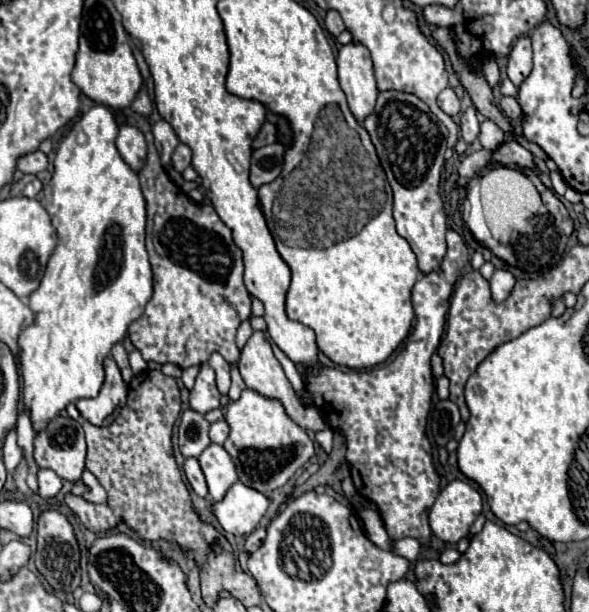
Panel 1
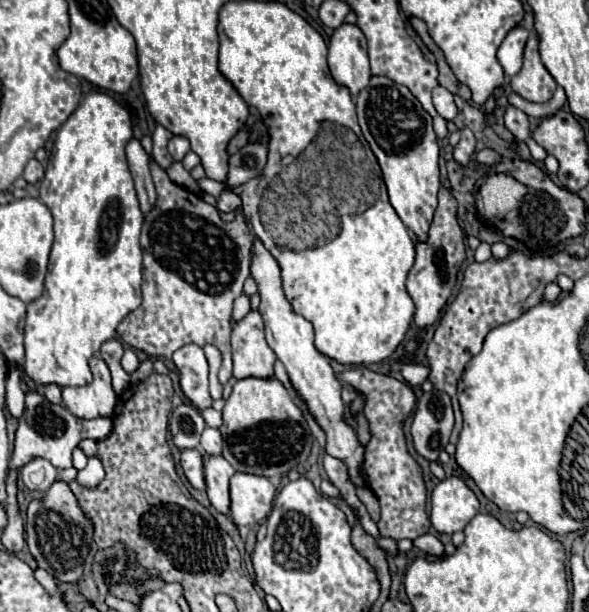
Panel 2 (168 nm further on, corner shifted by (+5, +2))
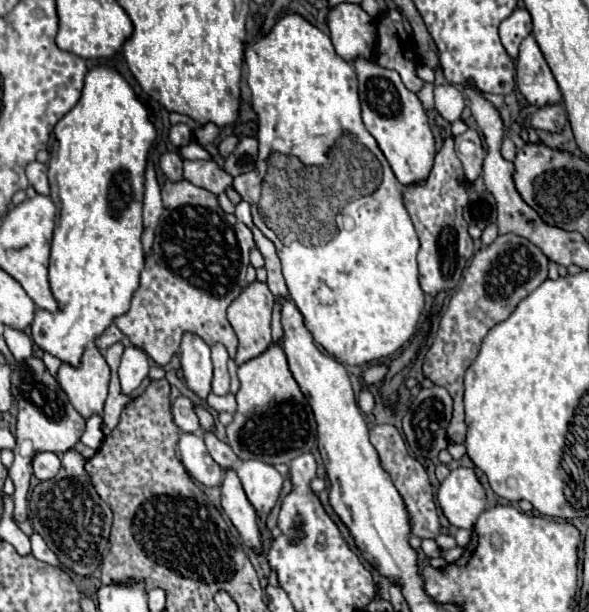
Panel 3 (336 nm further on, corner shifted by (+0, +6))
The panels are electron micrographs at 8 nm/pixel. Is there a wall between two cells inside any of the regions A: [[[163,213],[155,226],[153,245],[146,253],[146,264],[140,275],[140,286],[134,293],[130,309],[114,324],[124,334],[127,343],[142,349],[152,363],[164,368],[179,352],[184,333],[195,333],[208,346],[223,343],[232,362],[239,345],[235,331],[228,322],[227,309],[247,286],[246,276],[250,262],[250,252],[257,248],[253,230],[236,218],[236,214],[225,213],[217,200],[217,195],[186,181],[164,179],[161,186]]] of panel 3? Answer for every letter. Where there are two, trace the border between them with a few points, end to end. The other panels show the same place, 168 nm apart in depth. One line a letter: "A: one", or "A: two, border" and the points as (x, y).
A: one

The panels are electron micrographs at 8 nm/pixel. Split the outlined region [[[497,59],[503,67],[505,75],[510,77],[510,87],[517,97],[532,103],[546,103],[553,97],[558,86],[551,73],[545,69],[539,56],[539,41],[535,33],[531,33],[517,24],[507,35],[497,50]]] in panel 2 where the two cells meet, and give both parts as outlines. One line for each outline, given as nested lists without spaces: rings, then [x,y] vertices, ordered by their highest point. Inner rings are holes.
[[[517,24],[507,35],[497,50],[497,59],[505,75],[513,78],[521,70],[523,51],[531,32]]]
[[[535,33],[529,34],[525,44],[521,70],[510,80],[513,93],[525,101],[546,103],[555,94],[558,86],[541,62],[538,36]]]

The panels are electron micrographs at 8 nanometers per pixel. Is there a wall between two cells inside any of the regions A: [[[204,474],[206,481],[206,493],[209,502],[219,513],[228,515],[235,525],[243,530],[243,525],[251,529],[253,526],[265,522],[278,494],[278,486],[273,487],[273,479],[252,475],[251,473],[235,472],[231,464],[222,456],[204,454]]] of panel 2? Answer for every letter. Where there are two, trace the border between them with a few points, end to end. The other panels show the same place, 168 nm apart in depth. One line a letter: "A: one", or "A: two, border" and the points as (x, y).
A: two, border (235, 472), (229, 479), (230, 515)

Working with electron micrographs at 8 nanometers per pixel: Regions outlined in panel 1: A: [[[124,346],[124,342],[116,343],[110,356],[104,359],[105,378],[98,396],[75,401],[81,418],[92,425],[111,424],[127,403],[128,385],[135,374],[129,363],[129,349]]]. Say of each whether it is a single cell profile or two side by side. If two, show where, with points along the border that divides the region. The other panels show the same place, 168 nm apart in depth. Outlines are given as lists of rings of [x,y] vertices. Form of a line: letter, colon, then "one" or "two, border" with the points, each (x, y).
A: two, border (110, 355), (117, 364), (121, 377), (127, 385)

